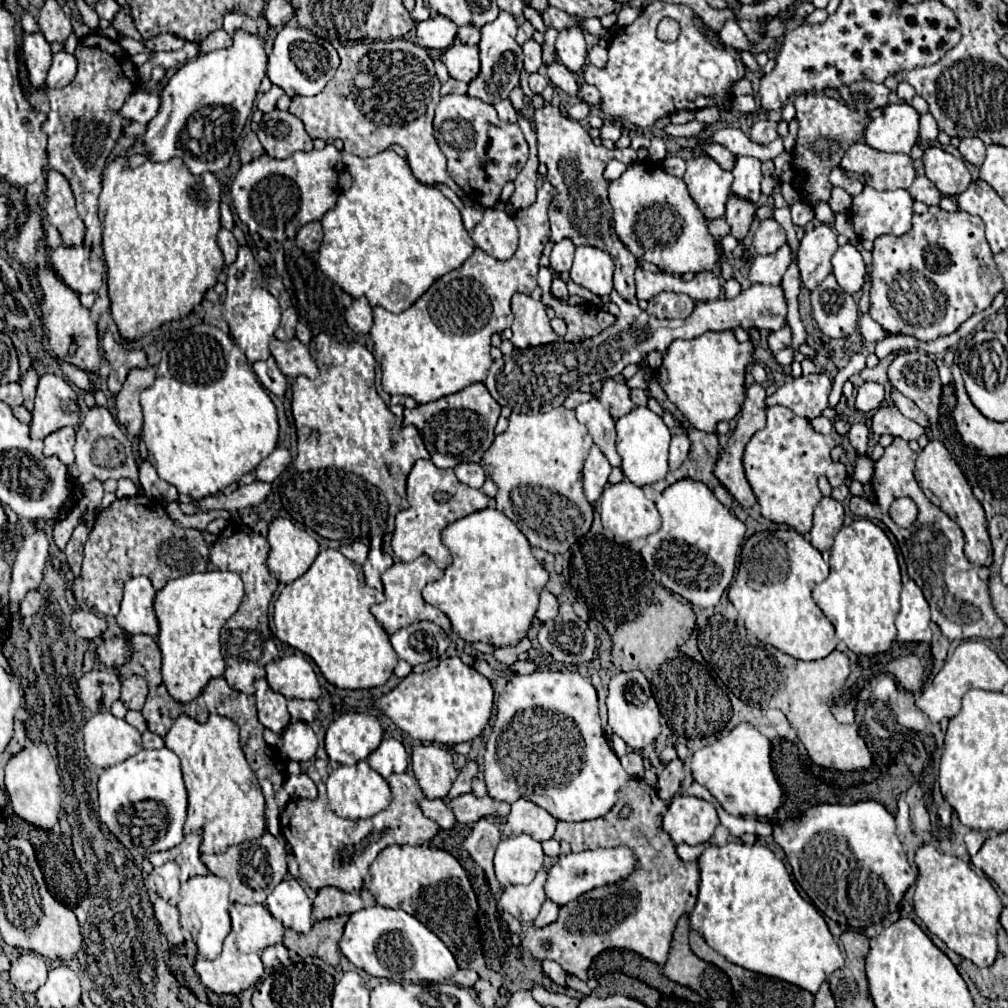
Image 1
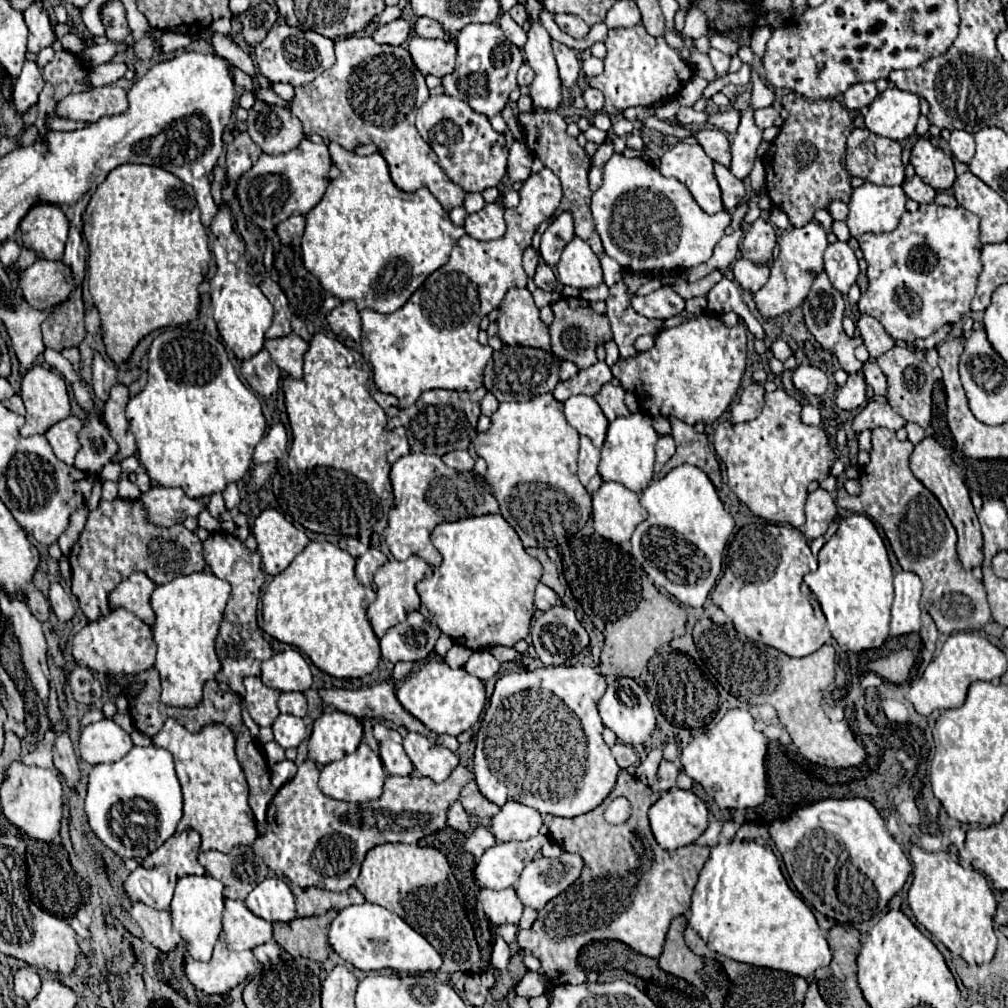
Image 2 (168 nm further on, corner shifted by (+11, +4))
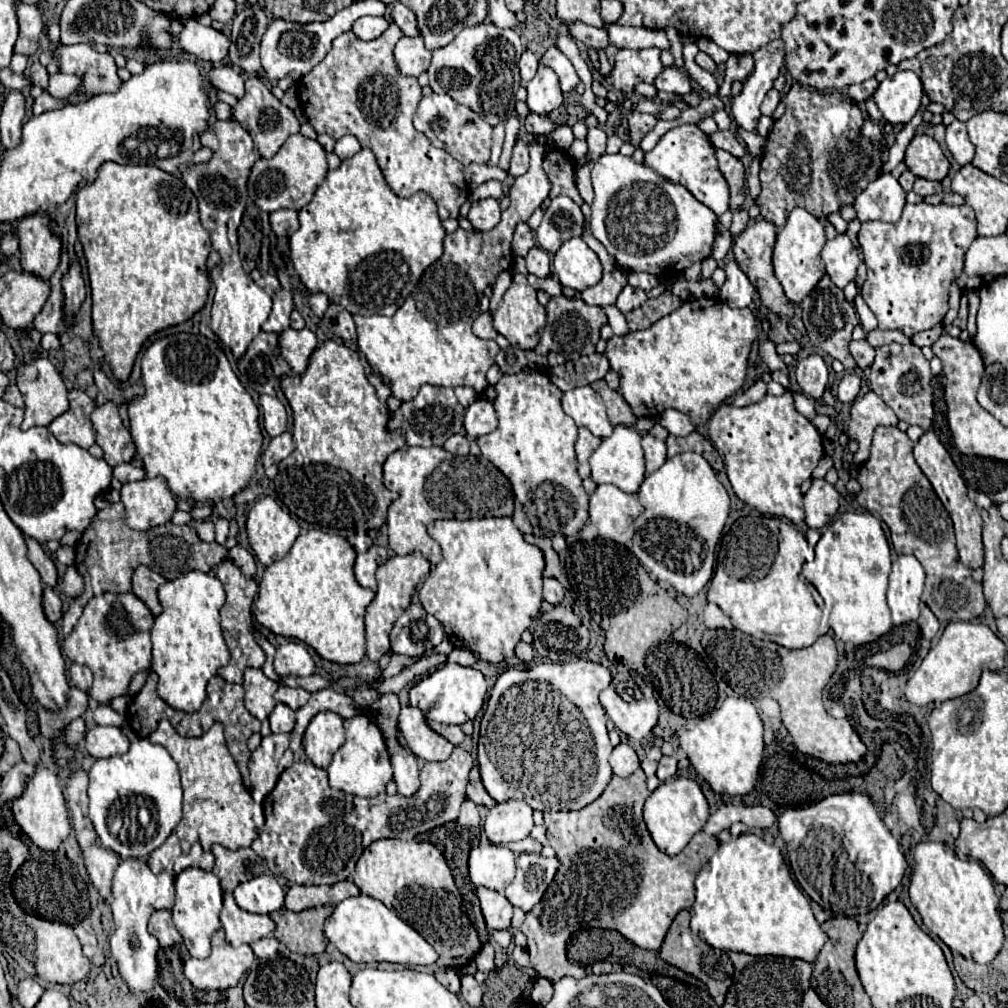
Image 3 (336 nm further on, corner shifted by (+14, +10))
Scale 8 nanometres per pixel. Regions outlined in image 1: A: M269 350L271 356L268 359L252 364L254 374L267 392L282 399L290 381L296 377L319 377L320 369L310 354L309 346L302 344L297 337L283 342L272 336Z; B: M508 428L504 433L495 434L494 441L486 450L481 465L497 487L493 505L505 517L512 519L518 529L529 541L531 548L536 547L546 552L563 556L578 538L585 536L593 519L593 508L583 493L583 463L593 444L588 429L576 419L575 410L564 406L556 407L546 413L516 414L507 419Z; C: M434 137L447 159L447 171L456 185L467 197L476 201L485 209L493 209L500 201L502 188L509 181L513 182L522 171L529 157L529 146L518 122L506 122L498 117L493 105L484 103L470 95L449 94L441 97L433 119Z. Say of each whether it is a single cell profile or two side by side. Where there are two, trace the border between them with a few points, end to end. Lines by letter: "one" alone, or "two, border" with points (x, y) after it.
A: two, border (271, 356), (277, 368), (290, 380)
B: one
C: one

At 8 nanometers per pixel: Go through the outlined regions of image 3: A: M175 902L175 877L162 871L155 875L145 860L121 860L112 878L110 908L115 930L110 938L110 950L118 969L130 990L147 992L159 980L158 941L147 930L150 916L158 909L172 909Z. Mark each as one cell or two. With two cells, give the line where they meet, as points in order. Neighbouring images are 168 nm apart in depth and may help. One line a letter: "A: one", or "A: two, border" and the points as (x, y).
A: one

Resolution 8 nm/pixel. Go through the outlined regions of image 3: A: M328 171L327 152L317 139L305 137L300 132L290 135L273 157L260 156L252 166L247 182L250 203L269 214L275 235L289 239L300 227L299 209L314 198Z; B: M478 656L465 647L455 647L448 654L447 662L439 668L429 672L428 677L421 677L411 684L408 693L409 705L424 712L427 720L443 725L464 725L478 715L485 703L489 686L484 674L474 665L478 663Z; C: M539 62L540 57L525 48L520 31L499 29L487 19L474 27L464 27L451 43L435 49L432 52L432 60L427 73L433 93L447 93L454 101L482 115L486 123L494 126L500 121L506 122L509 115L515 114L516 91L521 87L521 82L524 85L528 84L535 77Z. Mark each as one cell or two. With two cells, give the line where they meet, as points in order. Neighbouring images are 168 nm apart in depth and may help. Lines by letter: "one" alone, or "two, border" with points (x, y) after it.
A: two, border (298, 211), (295, 208), (287, 207), (268, 213)
B: two, border (447, 662), (452, 661), (473, 667)
C: two, border (525, 48), (516, 63), (521, 81)

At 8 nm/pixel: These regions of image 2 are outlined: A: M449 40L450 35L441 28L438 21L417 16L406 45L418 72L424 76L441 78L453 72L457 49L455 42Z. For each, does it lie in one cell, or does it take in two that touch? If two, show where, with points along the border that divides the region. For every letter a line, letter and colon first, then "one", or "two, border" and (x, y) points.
A: two, border (412, 34), (427, 38), (443, 38), (448, 41)

